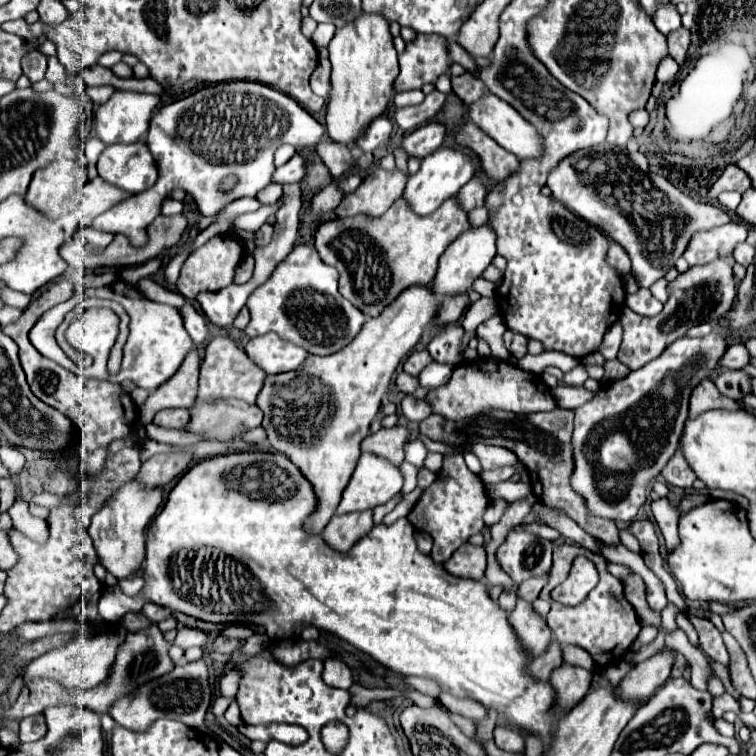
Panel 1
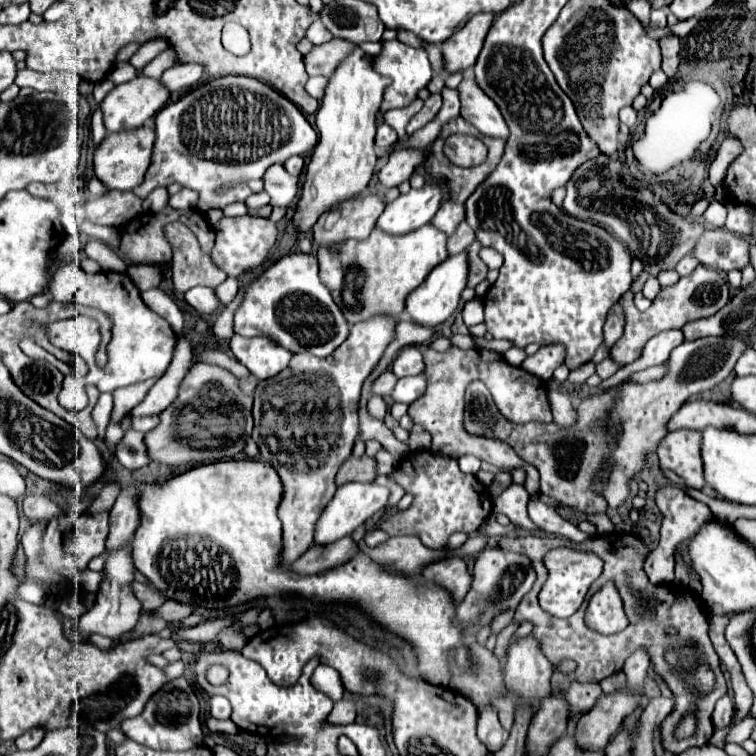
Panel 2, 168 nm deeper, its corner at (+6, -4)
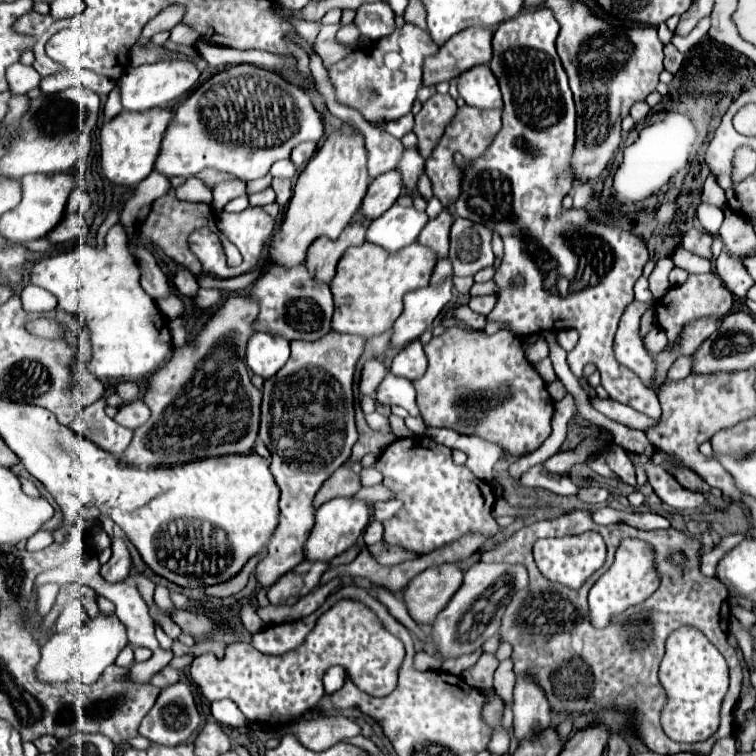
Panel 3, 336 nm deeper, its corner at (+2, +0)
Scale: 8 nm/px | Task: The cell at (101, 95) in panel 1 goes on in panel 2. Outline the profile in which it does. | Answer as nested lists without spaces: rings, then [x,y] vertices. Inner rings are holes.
[[[105,77],[103,81],[97,81],[97,83],[95,83],[95,89],[93,89],[93,99],[95,99],[97,103],[101,103],[103,97],[105,97],[113,87],[115,87],[113,81],[109,81],[107,77]]]

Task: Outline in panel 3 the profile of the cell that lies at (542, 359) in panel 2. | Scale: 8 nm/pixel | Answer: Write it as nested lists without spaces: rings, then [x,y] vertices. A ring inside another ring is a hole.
[[[563,329],[557,333],[557,339],[559,339],[559,345],[565,349],[565,351],[571,351],[575,347],[575,341],[579,339],[579,333],[575,333],[573,329]]]

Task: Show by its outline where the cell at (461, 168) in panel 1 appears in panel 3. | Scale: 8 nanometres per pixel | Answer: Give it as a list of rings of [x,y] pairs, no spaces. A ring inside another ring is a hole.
[[[395,203],[381,217],[369,223],[365,241],[387,249],[387,253],[395,253],[415,243],[427,221],[427,213],[419,213],[415,207],[401,207]]]

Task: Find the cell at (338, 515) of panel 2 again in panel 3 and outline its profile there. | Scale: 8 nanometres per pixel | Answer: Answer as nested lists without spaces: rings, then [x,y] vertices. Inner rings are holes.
[[[339,497],[327,501],[323,507],[315,513],[315,527],[305,541],[305,559],[307,561],[331,561],[333,557],[347,551],[351,545],[355,545],[357,537],[365,531],[371,517],[371,507],[365,501],[357,501],[351,497]]]

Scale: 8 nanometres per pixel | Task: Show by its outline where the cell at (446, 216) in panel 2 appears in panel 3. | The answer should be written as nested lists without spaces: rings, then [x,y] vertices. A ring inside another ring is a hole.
[[[443,209],[437,219],[431,219],[431,221],[423,227],[423,233],[421,233],[419,239],[417,239],[421,245],[427,245],[429,249],[435,249],[437,259],[447,257],[451,223],[453,223],[453,215]]]

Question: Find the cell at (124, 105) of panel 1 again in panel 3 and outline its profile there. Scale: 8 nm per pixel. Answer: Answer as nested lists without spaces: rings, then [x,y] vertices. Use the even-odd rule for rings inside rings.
[[[161,59],[157,63],[147,63],[141,67],[129,67],[117,81],[121,89],[121,103],[125,111],[147,111],[153,107],[167,107],[195,87],[201,71],[193,61],[187,59]]]

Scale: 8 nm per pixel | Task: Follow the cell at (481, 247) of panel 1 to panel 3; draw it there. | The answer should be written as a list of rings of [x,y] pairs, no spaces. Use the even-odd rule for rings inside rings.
[[[445,281],[437,287],[417,289],[405,295],[403,313],[393,325],[391,349],[403,349],[411,341],[419,339],[419,335],[431,327],[433,319],[441,313],[441,309],[451,301],[453,281]]]

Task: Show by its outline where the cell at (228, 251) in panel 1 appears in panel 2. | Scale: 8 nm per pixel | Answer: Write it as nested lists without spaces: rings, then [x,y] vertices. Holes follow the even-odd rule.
[[[180,222],[165,227],[165,236],[173,247],[173,285],[177,293],[185,293],[195,285],[217,287],[227,279],[227,273],[219,269],[211,255],[199,249],[198,241],[192,231]]]

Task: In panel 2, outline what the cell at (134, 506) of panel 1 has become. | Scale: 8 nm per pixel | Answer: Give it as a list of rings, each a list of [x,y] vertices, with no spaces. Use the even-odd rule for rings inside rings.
[[[131,543],[121,545],[117,551],[105,551],[103,559],[105,559],[105,567],[103,567],[105,579],[103,579],[99,591],[97,591],[95,605],[79,619],[77,643],[89,641],[91,633],[101,633],[101,635],[107,635],[111,639],[123,637],[139,621],[141,603],[137,601],[137,597],[131,591],[131,583],[135,579],[135,565],[133,565],[133,557],[131,557]]]

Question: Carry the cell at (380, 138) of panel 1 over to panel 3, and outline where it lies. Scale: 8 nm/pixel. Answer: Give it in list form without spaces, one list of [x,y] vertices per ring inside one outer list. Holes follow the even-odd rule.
[[[407,113],[407,115],[403,115],[401,119],[391,121],[391,123],[385,125],[385,131],[391,133],[391,135],[395,135],[395,137],[399,137],[399,139],[401,139],[403,135],[407,135],[411,129],[413,129],[413,113]]]

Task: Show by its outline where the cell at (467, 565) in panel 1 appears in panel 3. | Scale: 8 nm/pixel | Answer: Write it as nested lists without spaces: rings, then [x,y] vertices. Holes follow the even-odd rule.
[[[455,563],[441,567],[429,567],[409,581],[403,599],[409,615],[419,625],[433,623],[435,615],[451,601],[461,587],[463,571]]]

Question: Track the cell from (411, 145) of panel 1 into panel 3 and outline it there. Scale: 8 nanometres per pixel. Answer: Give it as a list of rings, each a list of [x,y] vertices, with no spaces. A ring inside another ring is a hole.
[[[389,171],[381,177],[377,177],[369,189],[367,189],[367,195],[361,203],[361,215],[363,215],[363,221],[375,221],[379,215],[383,215],[395,201],[397,197],[401,195],[401,175],[397,171]]]

